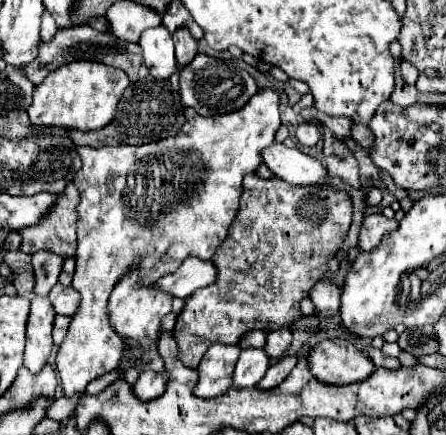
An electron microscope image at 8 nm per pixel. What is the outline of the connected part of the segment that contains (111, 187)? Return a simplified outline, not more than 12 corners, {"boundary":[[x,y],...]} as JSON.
{"boundary":[[279,95],[177,135],[76,146],[65,397],[119,367],[107,301],[211,259]]}

